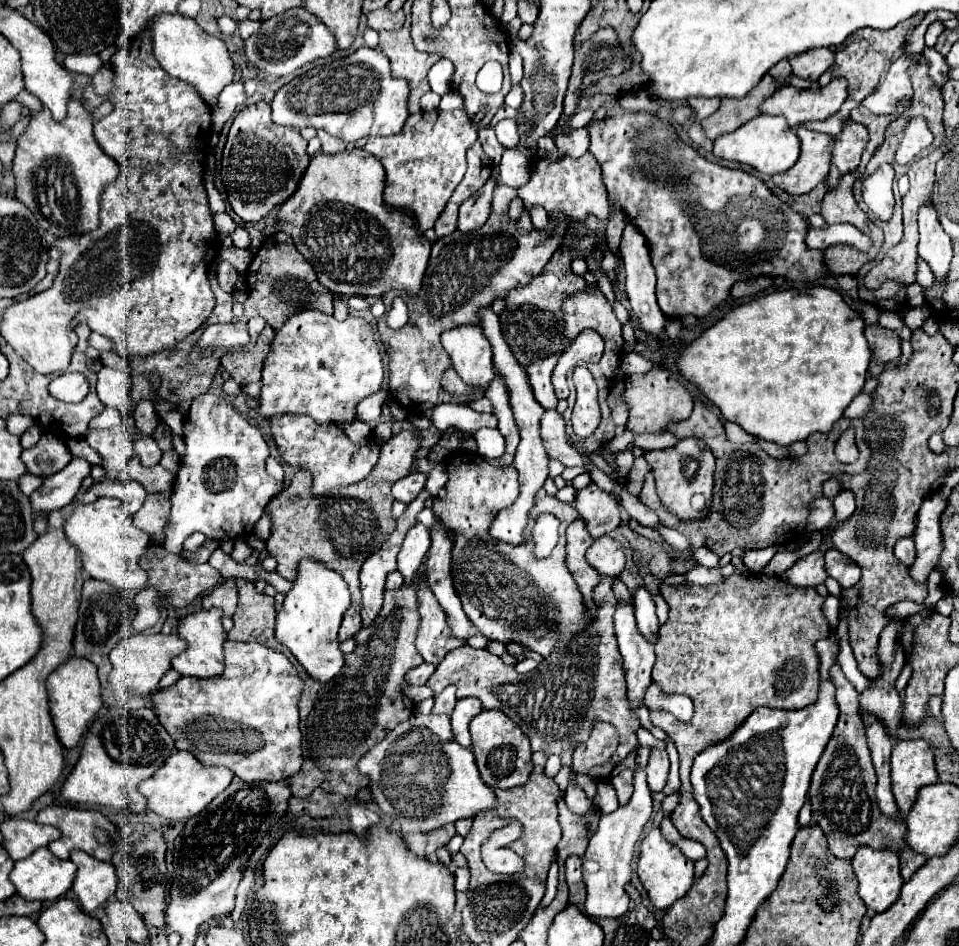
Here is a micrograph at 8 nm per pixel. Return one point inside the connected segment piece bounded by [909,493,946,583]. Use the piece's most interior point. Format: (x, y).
(928, 539)

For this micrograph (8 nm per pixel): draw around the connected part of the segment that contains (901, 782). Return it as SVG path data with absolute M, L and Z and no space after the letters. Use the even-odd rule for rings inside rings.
M924 739L896 741L892 747L892 793L902 817L912 809L920 787L936 783L934 753Z

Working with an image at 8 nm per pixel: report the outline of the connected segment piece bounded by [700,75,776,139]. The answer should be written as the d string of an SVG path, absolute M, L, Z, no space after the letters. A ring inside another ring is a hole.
M764 75L762 83L758 83L758 87L754 87L754 91L746 95L746 99L722 99L718 111L700 121L706 137L716 139L722 133L732 133L734 129L742 127L746 121L758 117L760 103L768 99L774 91L776 87L772 83L772 77Z

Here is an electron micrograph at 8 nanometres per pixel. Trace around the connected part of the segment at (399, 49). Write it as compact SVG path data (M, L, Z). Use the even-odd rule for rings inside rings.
M410 11L406 25L400 31L382 31L378 49L388 55L392 63L392 75L404 77L410 83L410 101L408 109L410 113L420 111L420 97L430 91L428 85L428 71L430 67L440 59L438 55L426 55L414 49L410 39Z

